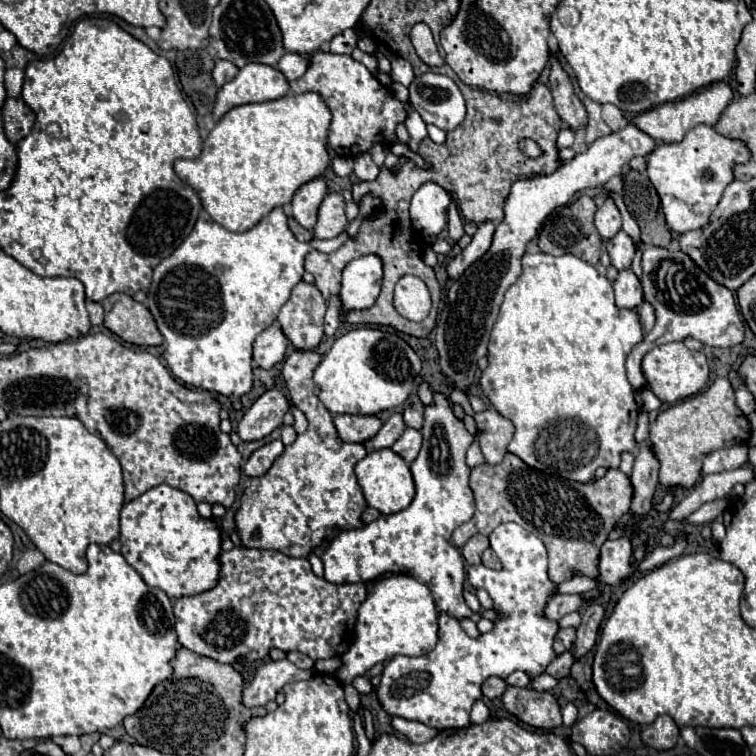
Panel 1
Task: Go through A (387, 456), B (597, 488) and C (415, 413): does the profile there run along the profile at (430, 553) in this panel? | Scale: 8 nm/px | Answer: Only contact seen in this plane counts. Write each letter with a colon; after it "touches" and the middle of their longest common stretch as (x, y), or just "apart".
A: touches (413, 497)
B: touches (466, 520)
C: touches (423, 417)

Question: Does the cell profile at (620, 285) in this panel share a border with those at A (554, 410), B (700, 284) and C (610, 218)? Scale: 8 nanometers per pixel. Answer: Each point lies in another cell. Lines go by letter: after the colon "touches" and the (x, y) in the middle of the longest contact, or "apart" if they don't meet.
A: touches (616, 304)
B: touches (642, 289)
C: apart

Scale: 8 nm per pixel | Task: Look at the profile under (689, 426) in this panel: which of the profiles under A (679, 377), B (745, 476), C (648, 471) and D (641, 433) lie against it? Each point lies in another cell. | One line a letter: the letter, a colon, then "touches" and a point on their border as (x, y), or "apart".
A: touches (694, 394)
B: touches (696, 482)
C: touches (655, 458)
D: touches (649, 432)

